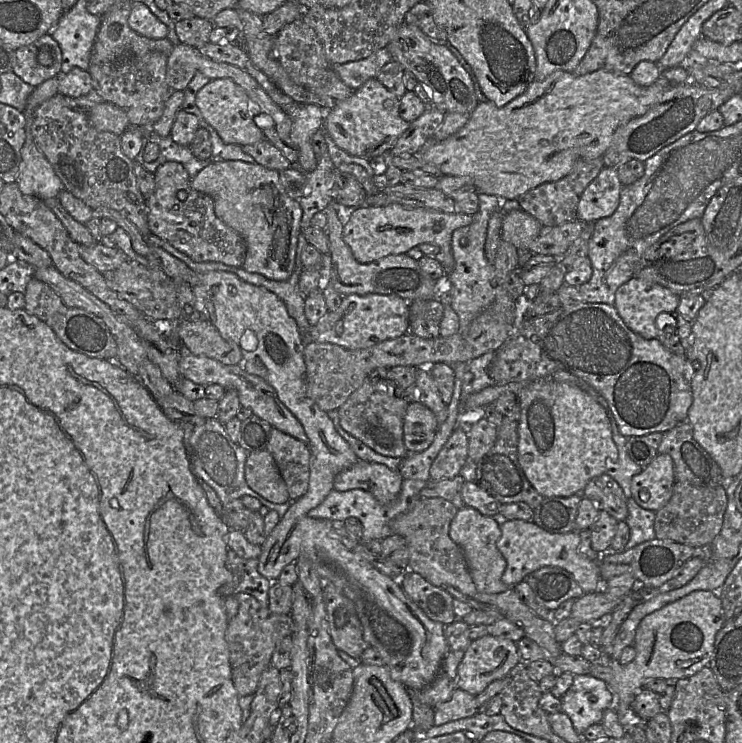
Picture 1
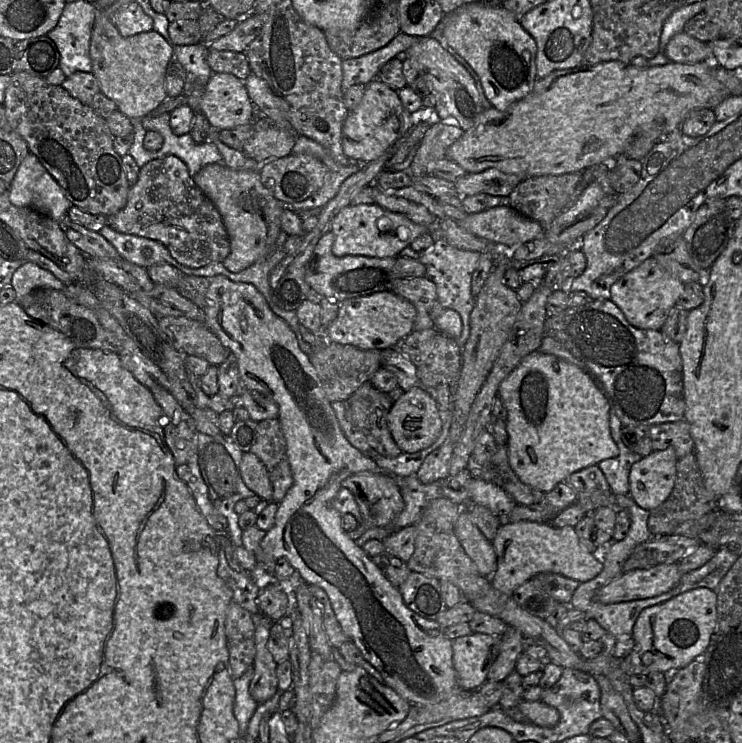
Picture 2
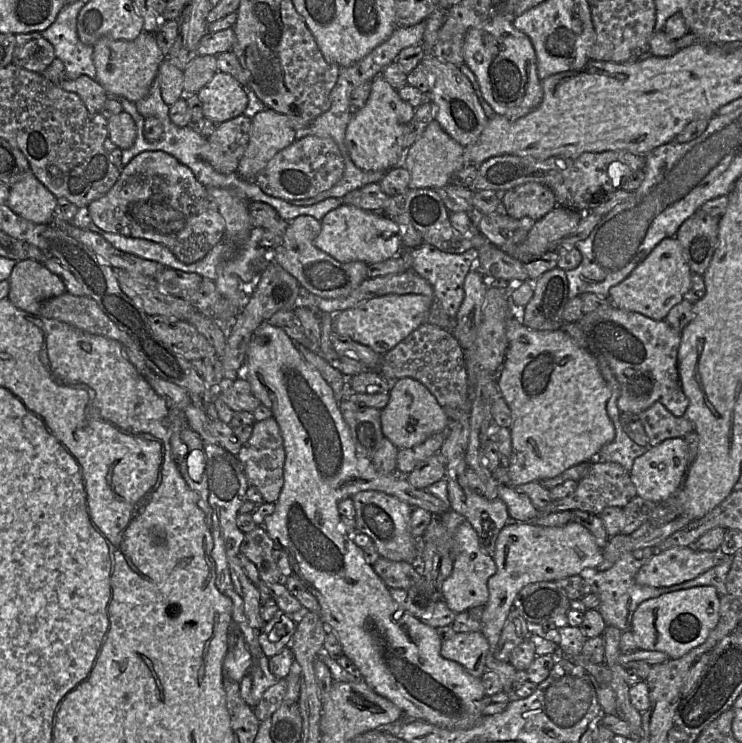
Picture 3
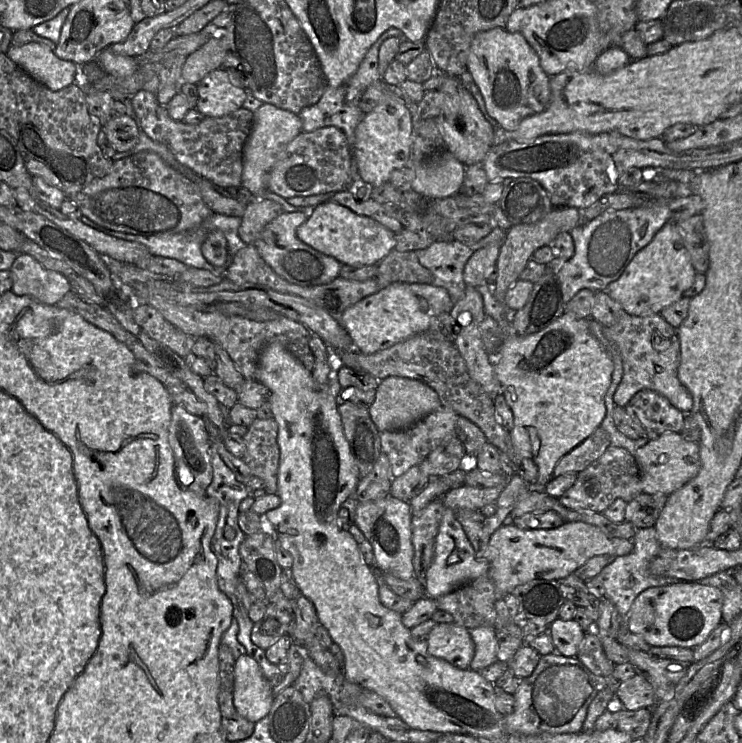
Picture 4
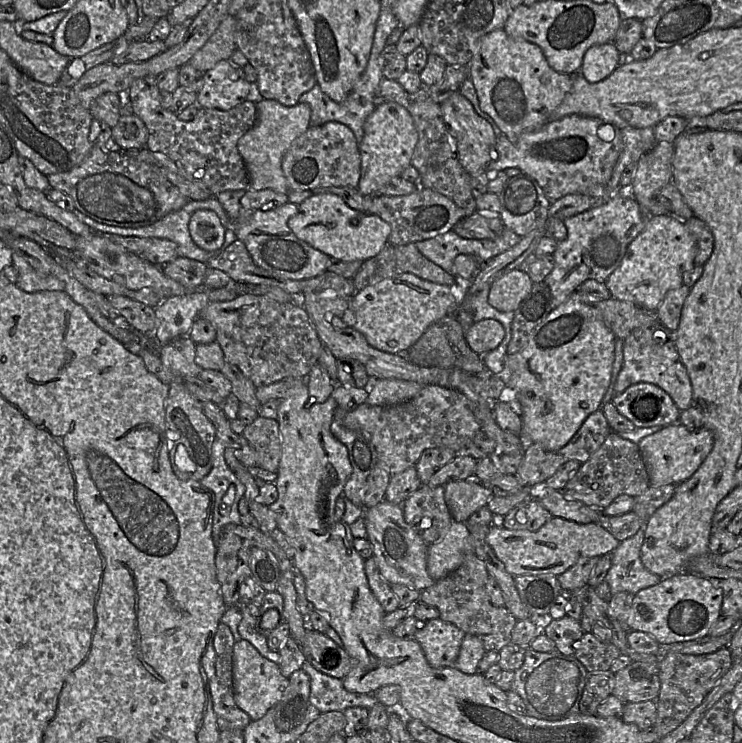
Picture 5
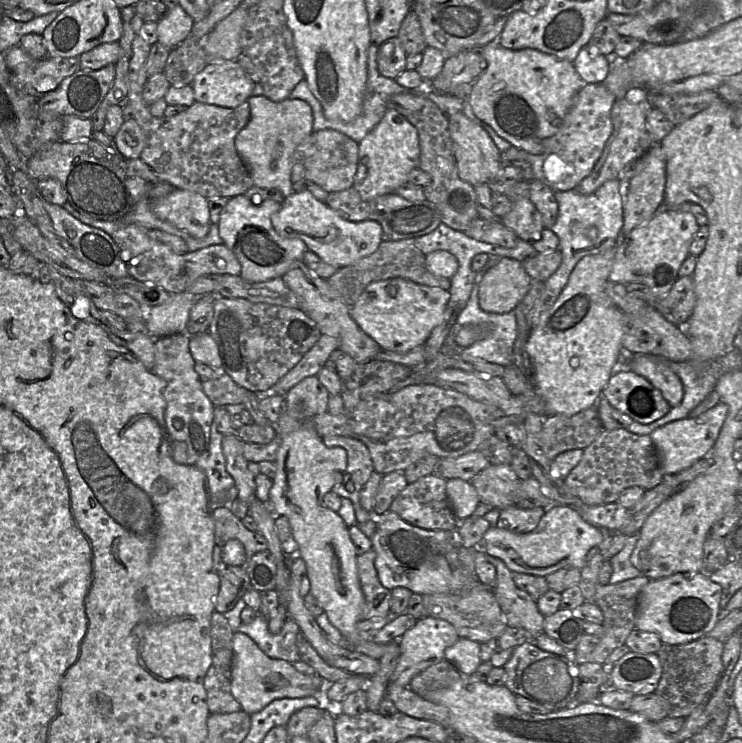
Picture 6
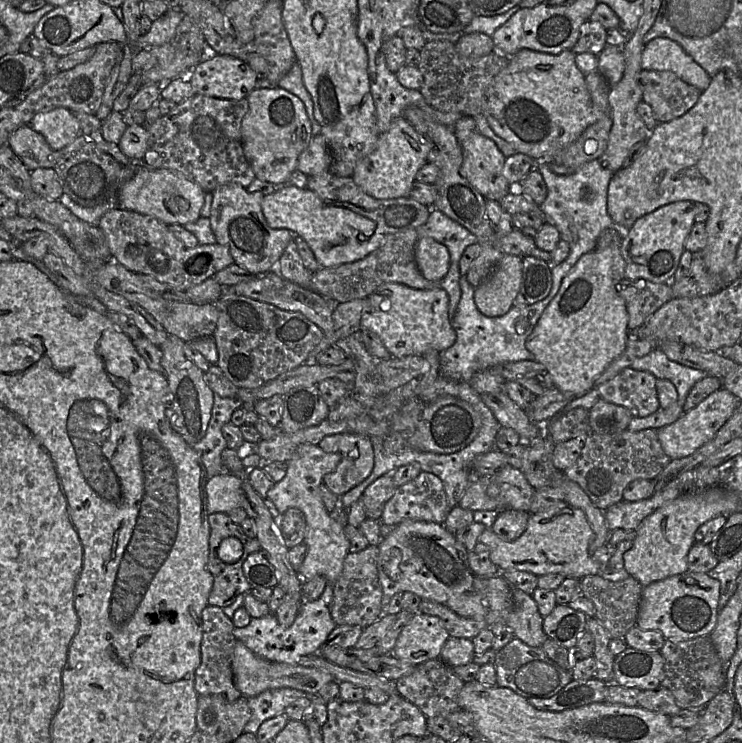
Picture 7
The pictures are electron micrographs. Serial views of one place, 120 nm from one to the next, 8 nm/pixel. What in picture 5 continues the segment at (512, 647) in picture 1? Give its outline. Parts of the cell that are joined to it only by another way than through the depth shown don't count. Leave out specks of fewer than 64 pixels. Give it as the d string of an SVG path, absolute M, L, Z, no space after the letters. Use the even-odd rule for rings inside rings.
M437 618L427 621L424 628L415 634L413 639L420 644L427 662L432 667L443 668L454 665L464 637L465 633L454 624Z

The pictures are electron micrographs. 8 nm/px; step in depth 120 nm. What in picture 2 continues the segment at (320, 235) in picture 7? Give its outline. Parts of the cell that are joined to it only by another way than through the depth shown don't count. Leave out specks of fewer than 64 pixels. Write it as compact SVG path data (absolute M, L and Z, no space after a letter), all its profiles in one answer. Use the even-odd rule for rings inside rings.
M378 204L348 205L335 216L331 232L335 239L332 253L337 257L367 256L374 258L398 257L400 252L424 233L427 228L411 221L403 214L391 212Z

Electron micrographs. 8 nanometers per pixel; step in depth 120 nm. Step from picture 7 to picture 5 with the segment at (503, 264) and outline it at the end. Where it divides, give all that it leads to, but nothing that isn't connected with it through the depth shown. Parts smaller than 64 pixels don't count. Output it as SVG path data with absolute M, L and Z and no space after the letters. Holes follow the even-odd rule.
M513 269L493 282L488 302L500 312L515 312L532 287L533 282L525 272Z

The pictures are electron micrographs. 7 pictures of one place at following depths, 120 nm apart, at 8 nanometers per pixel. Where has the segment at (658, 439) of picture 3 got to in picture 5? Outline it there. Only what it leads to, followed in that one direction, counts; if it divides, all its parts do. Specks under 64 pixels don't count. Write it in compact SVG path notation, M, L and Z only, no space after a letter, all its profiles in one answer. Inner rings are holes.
M652 383L631 385L621 394L614 394L612 403L639 428L677 423L681 413L672 398Z

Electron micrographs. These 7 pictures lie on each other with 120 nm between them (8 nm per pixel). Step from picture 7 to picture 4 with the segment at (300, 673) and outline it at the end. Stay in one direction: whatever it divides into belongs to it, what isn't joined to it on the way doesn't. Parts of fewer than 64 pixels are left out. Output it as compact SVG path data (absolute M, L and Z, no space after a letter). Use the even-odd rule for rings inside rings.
M250 655L238 657L234 667L233 703L237 712L256 723L268 715L275 695L270 681Z

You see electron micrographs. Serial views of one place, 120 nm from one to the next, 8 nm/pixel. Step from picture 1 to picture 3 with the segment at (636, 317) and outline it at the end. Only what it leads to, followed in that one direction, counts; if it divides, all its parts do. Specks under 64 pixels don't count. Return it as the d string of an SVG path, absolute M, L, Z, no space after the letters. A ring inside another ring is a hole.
M675 236L665 238L622 282L610 288L609 298L621 310L636 312L656 321L664 320L690 289L691 277L680 243Z

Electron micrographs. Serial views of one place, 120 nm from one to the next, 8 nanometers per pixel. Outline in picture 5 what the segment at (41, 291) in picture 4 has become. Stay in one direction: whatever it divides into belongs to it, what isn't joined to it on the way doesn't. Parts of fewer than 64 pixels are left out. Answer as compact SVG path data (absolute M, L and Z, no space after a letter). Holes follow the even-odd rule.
M12 253L12 265L18 272L15 284L25 292L65 291L65 284L54 276L37 272L18 253Z

